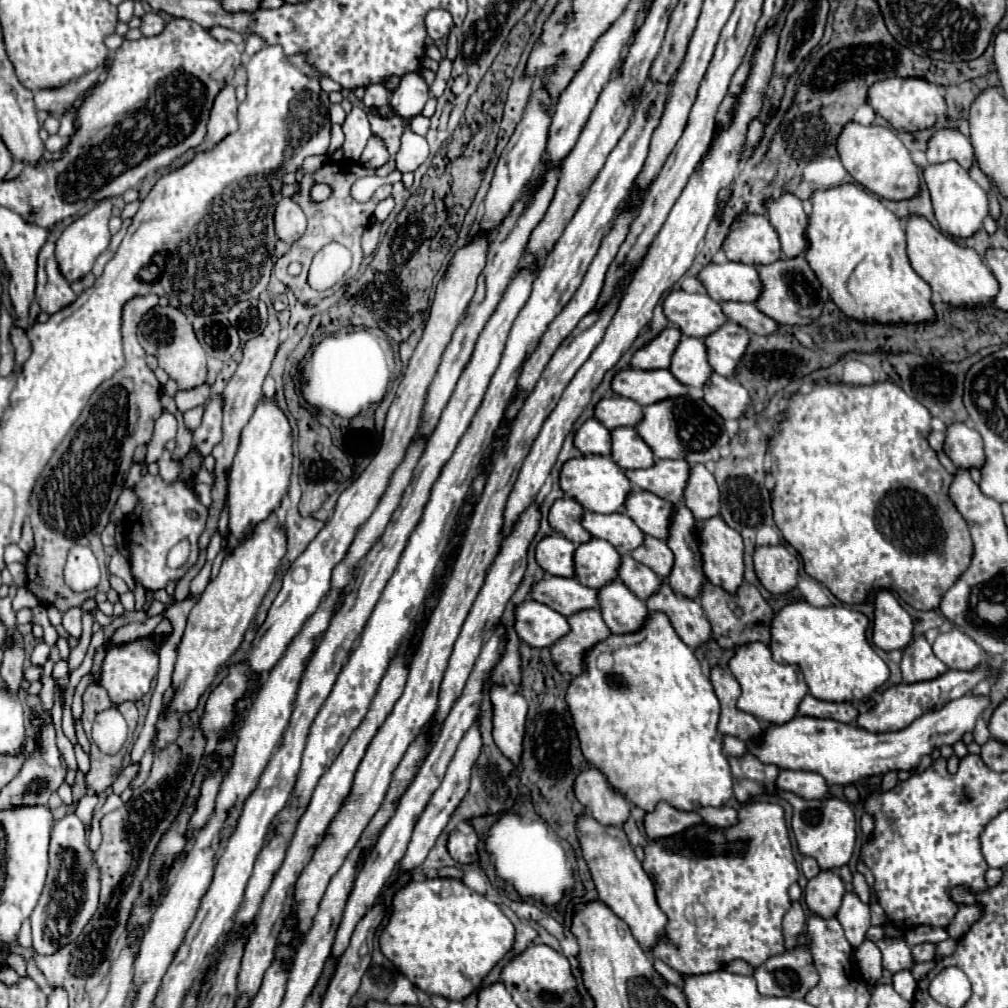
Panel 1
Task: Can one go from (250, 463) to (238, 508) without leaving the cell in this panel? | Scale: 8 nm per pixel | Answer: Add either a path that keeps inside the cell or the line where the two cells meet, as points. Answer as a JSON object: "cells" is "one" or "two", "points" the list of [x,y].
{"cells":"one","points":[[250,487]]}

